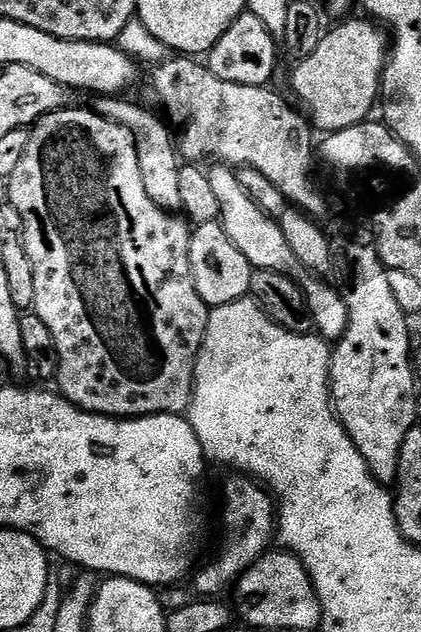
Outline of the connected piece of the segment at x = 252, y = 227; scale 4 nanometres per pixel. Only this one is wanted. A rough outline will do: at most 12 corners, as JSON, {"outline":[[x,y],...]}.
{"outline":[[234,168],[208,172],[219,221],[252,270],[300,282],[318,336],[347,329],[338,288],[293,255]]}

